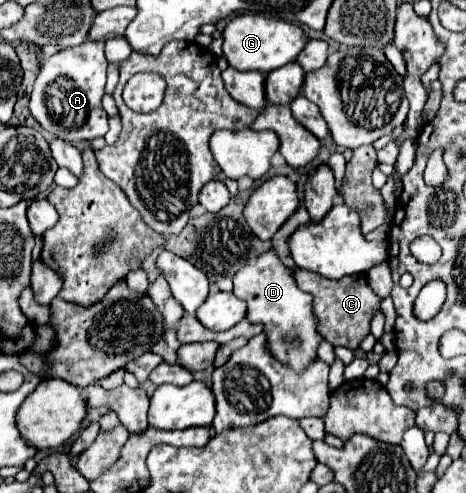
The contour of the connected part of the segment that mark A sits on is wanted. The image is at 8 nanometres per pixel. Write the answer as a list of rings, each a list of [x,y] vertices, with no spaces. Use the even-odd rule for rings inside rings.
[[[85,41],[83,45],[63,49],[45,59],[31,93],[31,115],[45,131],[57,139],[63,139],[65,143],[93,141],[103,137],[107,133],[107,113],[101,105],[105,95],[105,71],[107,59],[101,41]]]

